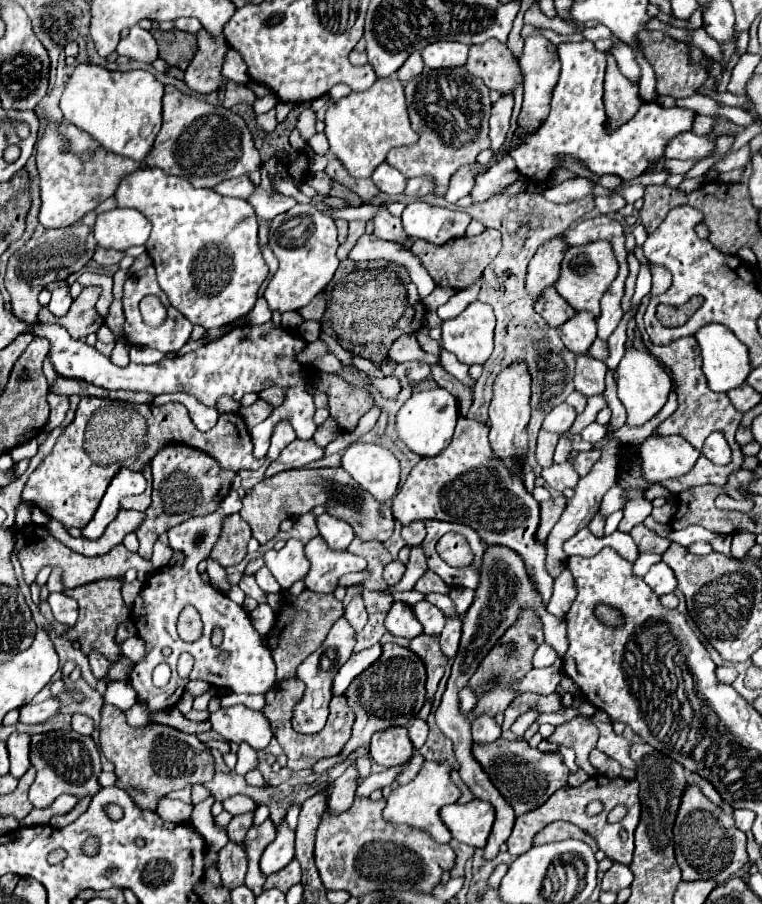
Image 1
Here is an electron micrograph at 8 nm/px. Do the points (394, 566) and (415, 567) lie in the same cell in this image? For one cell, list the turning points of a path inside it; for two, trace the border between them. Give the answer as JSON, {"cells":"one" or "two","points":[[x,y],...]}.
{"cells":"two","points":[[389,586],[394,586],[397,583],[399,583],[399,581],[404,576],[406,566]]}

